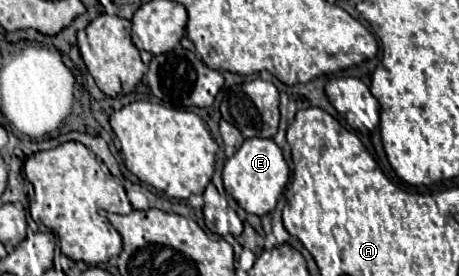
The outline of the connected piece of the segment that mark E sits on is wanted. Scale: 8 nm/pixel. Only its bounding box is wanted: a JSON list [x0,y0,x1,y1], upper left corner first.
[222,137,290,215]

